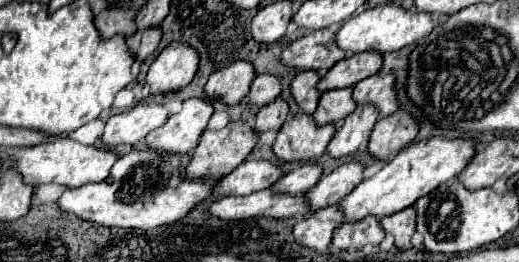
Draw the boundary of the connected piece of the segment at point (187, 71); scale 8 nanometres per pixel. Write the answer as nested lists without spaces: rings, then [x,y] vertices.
[[[171,44],[149,66],[145,84],[149,86],[151,94],[177,92],[193,80],[197,66],[199,60],[193,48],[185,44]]]

